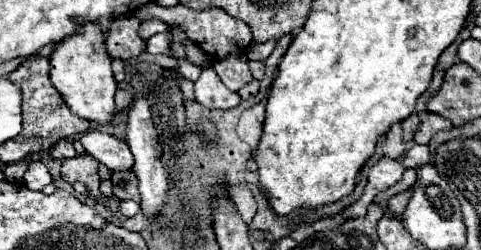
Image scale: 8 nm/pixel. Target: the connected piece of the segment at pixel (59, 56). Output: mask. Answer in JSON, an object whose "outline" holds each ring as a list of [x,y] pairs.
{"outline":[[[96,22],[84,24],[80,32],[56,44],[54,54],[50,56],[50,80],[72,114],[96,124],[110,124],[118,116],[114,102],[118,86],[112,72],[112,58],[106,52],[104,36]]]}

